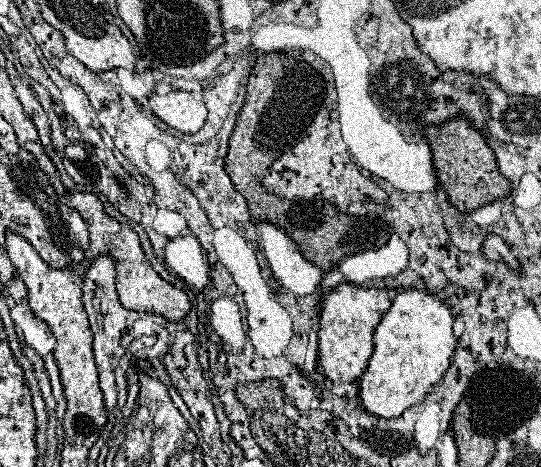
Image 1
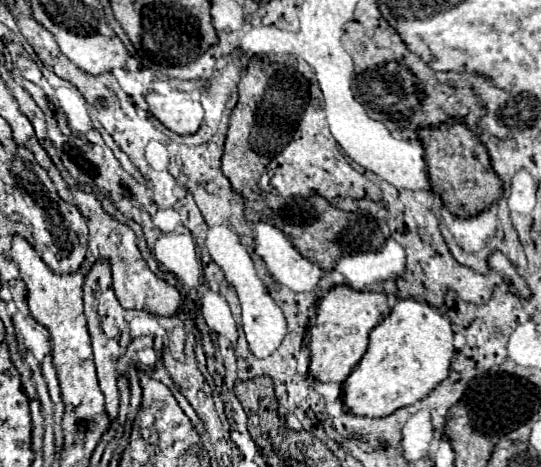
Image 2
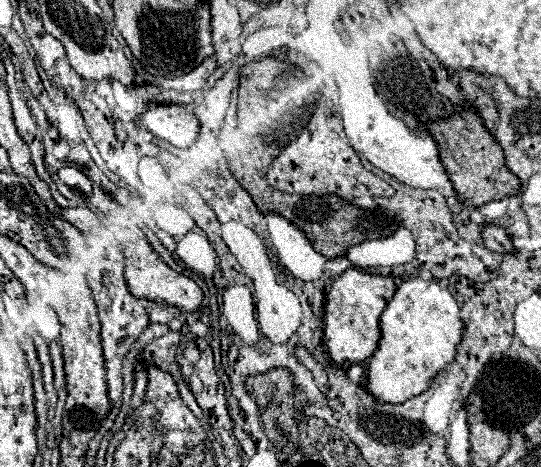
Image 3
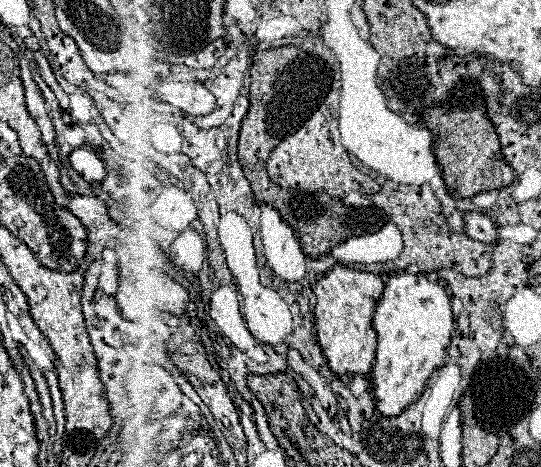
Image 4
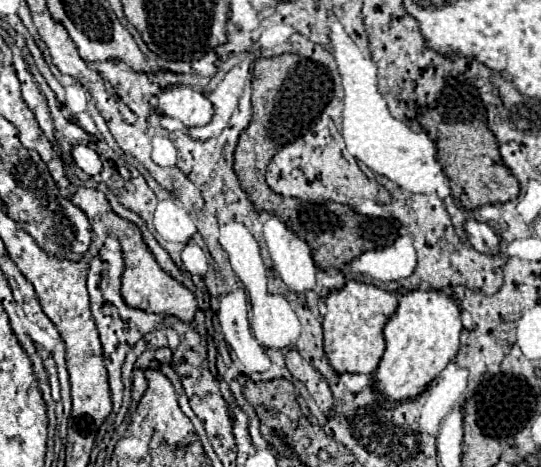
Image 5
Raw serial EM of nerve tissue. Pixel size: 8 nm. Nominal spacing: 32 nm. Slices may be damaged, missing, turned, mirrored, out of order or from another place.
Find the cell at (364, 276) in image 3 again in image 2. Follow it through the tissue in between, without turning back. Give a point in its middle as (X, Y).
(340, 338)

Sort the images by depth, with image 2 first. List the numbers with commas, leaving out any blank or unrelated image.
2, 1, 3, 4, 5

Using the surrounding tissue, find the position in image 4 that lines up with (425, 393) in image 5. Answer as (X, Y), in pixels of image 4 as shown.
(425, 390)

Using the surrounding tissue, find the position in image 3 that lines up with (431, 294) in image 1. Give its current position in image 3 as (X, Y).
(434, 282)

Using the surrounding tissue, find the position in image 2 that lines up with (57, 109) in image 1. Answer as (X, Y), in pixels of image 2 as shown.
(53, 106)

